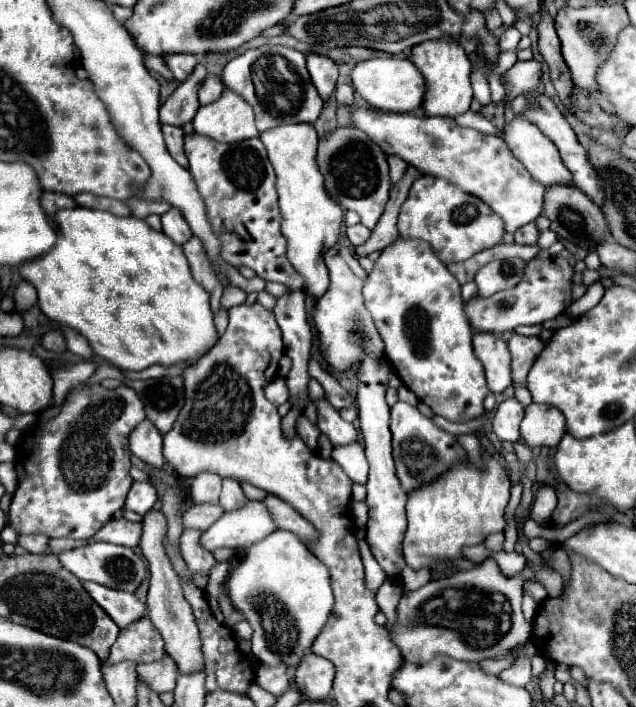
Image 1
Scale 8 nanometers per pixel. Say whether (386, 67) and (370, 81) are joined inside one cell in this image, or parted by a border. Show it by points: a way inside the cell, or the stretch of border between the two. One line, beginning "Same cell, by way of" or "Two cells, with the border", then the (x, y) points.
Same cell, by way of (378, 75)

